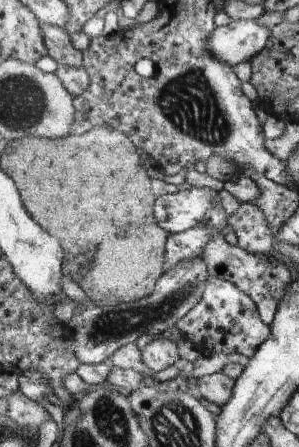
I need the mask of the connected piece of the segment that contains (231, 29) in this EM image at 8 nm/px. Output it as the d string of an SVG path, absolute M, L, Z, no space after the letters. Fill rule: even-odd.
M255 20L233 21L228 25L217 27L209 39L209 52L223 64L235 68L241 62L251 62L268 45L272 32Z

